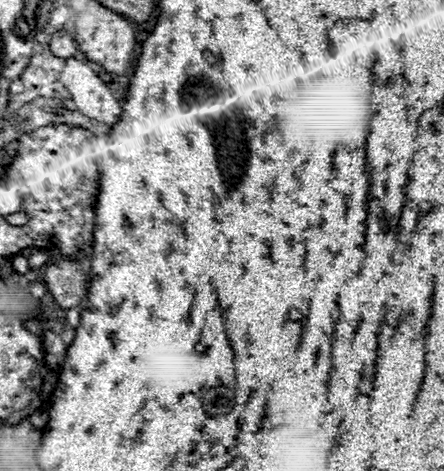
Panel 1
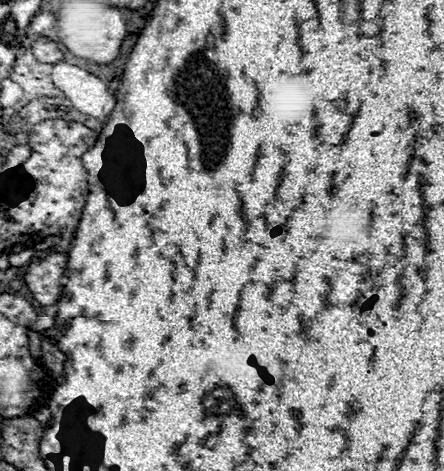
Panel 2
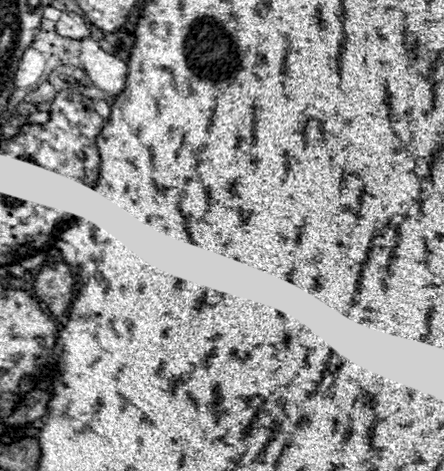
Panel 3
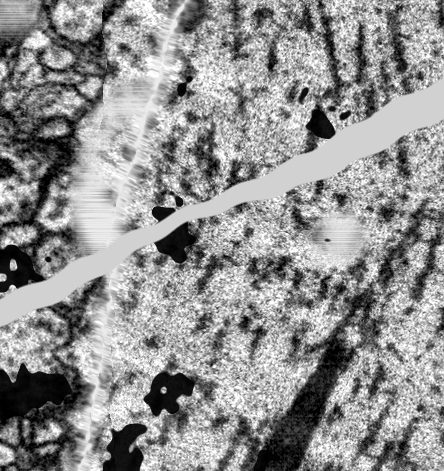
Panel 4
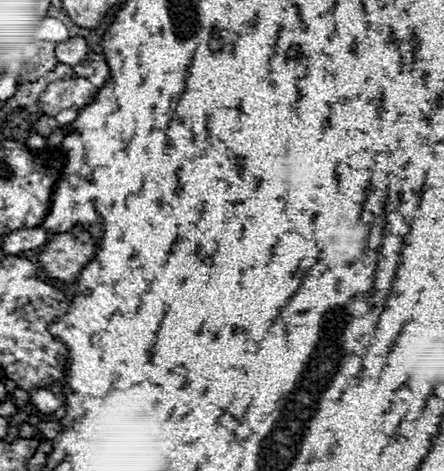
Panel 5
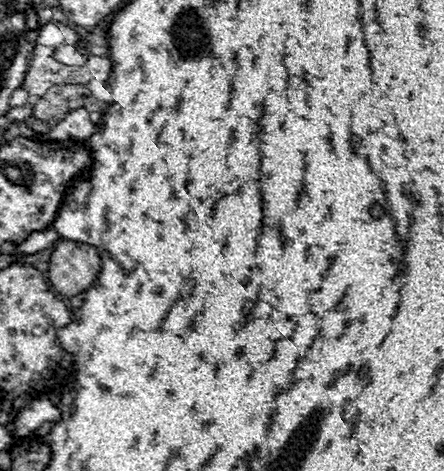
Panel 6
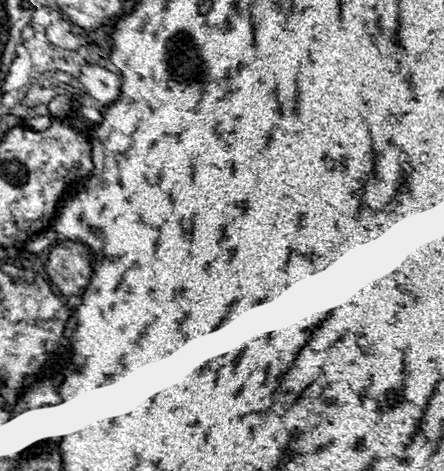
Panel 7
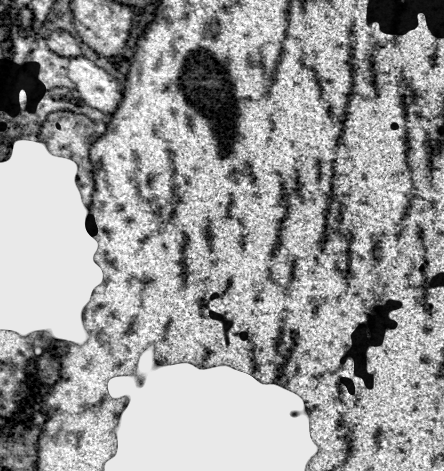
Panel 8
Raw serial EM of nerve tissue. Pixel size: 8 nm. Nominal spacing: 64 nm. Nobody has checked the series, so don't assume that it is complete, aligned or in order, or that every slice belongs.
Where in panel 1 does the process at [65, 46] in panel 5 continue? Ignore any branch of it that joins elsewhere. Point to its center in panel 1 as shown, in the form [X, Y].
[60, 45]

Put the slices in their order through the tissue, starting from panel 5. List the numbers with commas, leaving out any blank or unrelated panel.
5, 4, 6, 7, 3, 8, 2, 1

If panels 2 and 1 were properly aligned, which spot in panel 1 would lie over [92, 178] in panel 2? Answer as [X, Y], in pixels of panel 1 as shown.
[102, 177]

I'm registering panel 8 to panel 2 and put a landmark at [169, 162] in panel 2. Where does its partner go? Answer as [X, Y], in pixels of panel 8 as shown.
[180, 163]

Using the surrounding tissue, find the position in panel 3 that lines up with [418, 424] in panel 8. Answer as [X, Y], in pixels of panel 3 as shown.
[407, 450]

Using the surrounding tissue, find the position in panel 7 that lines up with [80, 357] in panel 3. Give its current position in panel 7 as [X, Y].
[92, 342]

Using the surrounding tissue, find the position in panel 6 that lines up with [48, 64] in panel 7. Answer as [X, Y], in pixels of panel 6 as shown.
[56, 82]

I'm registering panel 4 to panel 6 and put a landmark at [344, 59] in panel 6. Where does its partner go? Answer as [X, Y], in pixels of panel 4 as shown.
[353, 28]

